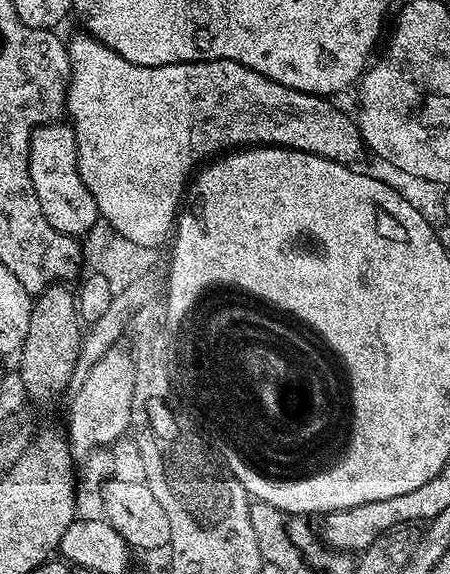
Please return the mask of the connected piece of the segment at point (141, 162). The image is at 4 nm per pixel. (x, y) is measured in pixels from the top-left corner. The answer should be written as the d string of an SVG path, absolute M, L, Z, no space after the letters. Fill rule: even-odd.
M80 32L73 42L67 43L68 60L72 65L72 75L68 78L68 100L66 114L70 119L72 131L76 134L76 151L78 152L78 172L82 176L82 184L94 196L94 204L98 208L100 218L108 221L113 231L126 240L133 241L145 248L163 247L169 241L173 233L178 217L178 211L186 198L186 191L201 164L207 163L213 156L221 152L231 152L237 148L250 146L287 146L290 150L301 150L314 156L329 158L335 162L356 164L363 154L366 154L364 137L360 134L360 128L356 124L355 117L351 113L339 110L335 101L319 94L307 94L298 92L294 88L286 88L286 84L278 84L278 80L270 80L254 68L246 68L234 60L210 60L209 62L179 62L178 64L166 64L165 66L143 66L142 64L130 64L126 56L118 56L106 44L102 44L97 38L87 32Z

